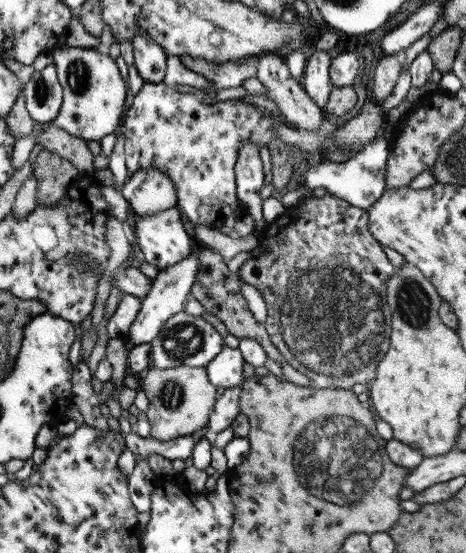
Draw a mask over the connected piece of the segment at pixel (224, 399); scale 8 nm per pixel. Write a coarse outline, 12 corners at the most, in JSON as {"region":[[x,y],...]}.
{"region":[[241,386],[226,389],[209,417],[210,435],[239,415]]}

